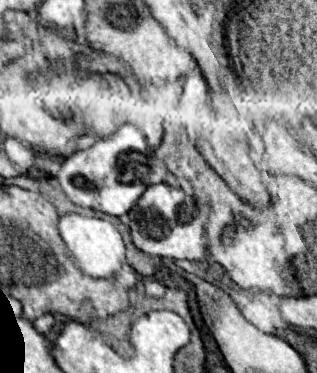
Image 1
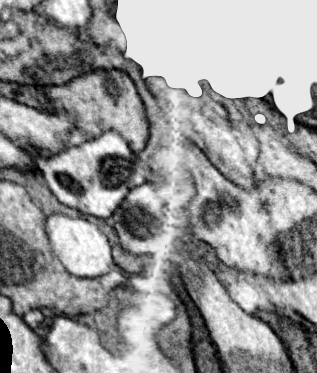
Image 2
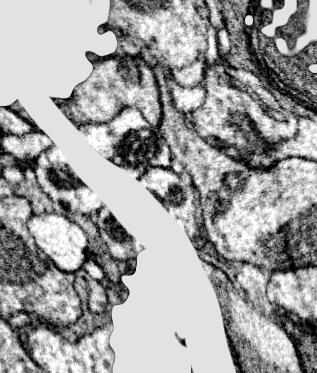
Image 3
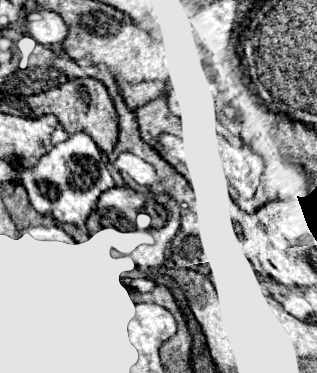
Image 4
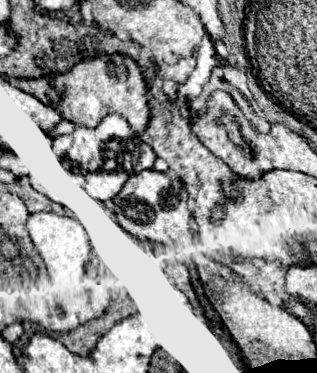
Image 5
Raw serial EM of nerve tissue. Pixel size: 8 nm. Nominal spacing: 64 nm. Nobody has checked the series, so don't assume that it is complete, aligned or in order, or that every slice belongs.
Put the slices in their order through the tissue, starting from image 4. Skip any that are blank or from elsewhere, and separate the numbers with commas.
4, 2, 1, 5, 3

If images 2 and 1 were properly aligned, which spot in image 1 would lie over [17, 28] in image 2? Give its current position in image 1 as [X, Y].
[20, 29]

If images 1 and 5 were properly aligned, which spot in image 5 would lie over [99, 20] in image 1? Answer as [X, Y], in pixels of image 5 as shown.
[106, 1]

